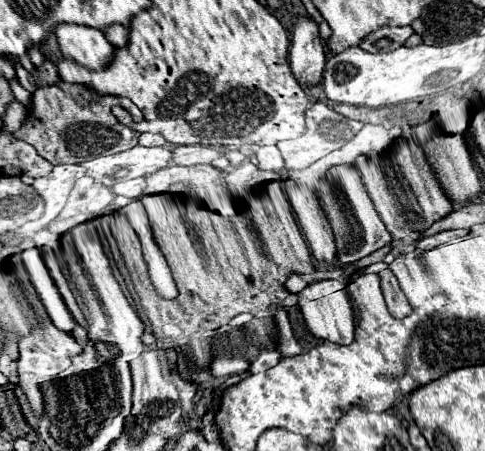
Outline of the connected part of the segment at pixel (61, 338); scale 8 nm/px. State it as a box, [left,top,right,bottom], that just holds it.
[17,320,83,418]

